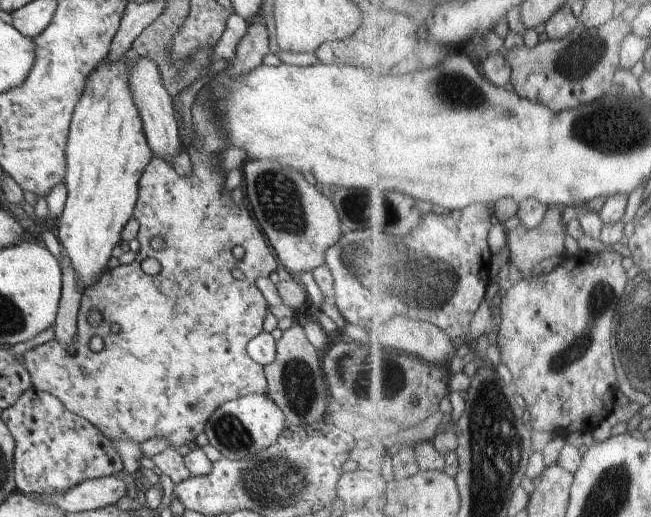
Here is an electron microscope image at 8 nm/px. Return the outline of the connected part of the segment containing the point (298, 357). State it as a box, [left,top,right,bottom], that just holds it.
[263,323,331,426]

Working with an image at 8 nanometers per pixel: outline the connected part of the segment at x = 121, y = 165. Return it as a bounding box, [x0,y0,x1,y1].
[58,52,152,290]

